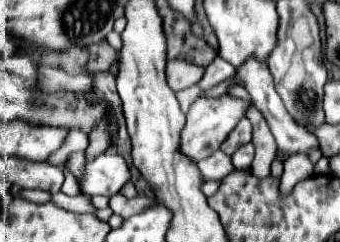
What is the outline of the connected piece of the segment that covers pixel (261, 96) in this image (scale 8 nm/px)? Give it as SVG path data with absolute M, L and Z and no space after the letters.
M249 60L245 66L241 66L241 70L237 70L237 74L239 74L241 82L247 88L253 106L257 106L257 110L265 116L265 120L267 120L267 124L269 124L269 128L271 128L271 132L275 136L275 142L277 142L277 150L279 152L285 152L285 154L303 152L303 154L307 154L311 148L317 148L319 146L317 144L317 138L311 132L307 132L305 128L297 126L293 122L293 118L289 116L289 112L285 110L285 106L283 106L283 102L281 102L281 98L279 98L279 94L275 90L273 76L271 76L271 72L269 72L269 68L265 64L261 64L257 60Z

